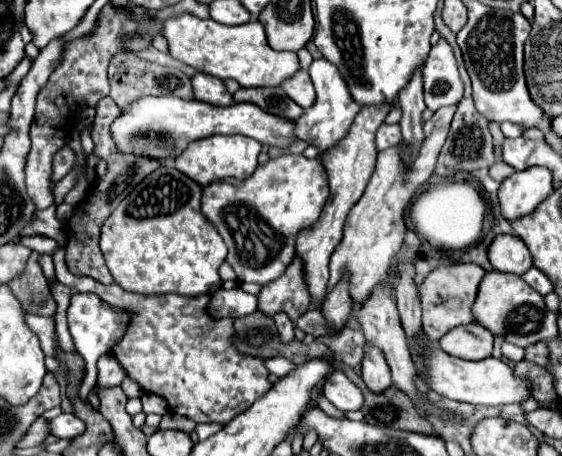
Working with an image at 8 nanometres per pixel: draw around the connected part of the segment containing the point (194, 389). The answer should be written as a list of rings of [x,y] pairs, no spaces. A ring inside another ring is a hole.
[[[55,205],[47,209],[37,209],[34,213],[33,221],[27,223],[21,231],[21,237],[42,235],[51,237],[57,241],[57,251],[53,253],[53,263],[55,263],[55,275],[57,281],[67,285],[71,291],[75,293],[95,293],[99,295],[105,303],[113,305],[113,307],[121,307],[121,309],[133,309],[133,321],[127,327],[123,339],[113,345],[111,355],[123,365],[123,369],[127,371],[127,375],[131,379],[135,379],[143,391],[155,393],[163,399],[167,399],[169,403],[169,411],[189,417],[195,423],[221,423],[227,425],[235,415],[247,411],[257,399],[261,399],[271,387],[273,383],[269,381],[269,371],[265,367],[265,363],[257,357],[241,357],[241,353],[237,353],[237,349],[233,349],[231,345],[231,337],[233,337],[233,329],[231,329],[231,321],[233,319],[217,319],[213,321],[205,309],[209,303],[209,295],[201,295],[201,297],[181,297],[181,295],[139,295],[139,293],[129,293],[125,289],[121,289],[119,285],[101,285],[99,281],[91,279],[91,277],[77,277],[73,275],[67,265],[63,263],[63,255],[65,255],[65,247],[67,247],[67,229],[63,223],[59,223],[56,217]]]

